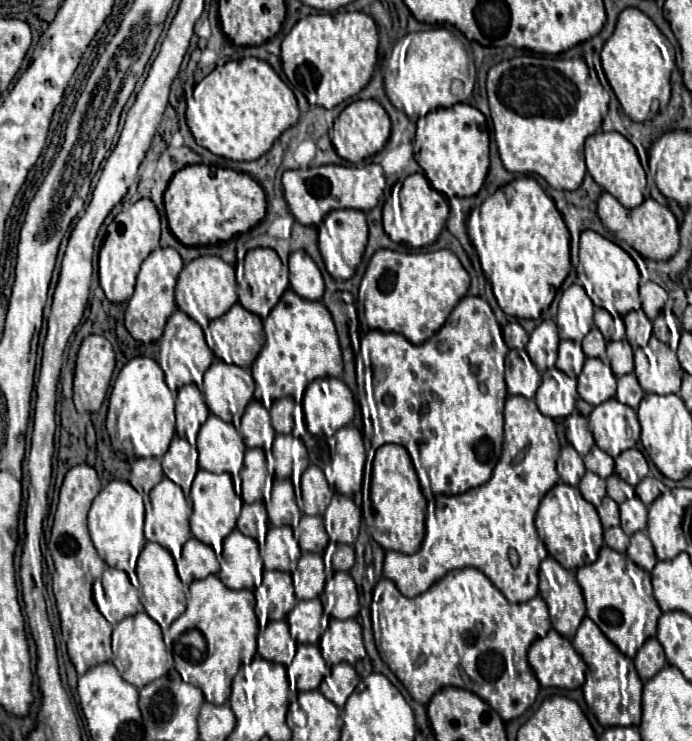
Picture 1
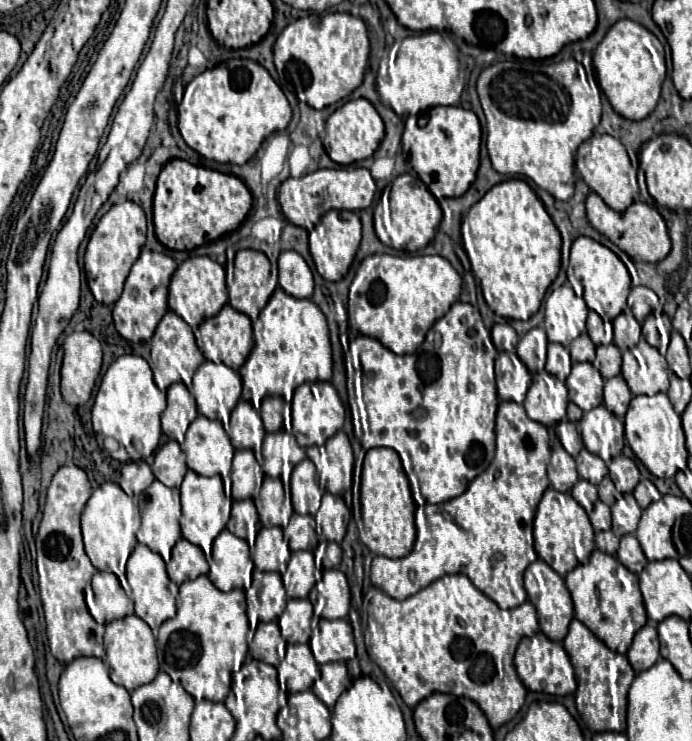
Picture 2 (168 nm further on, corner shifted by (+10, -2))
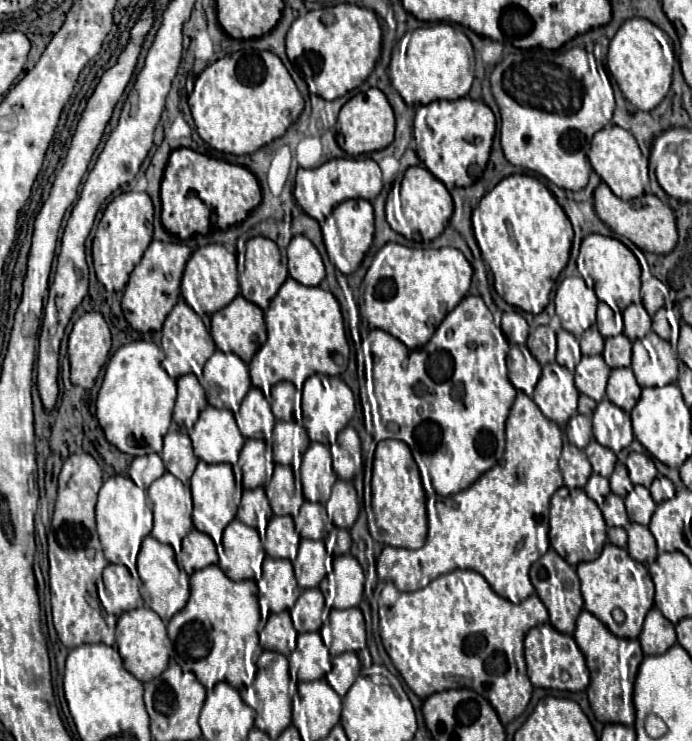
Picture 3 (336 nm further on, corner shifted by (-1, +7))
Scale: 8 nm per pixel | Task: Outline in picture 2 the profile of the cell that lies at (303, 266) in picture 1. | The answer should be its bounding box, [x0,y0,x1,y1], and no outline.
[278,250,314,298]

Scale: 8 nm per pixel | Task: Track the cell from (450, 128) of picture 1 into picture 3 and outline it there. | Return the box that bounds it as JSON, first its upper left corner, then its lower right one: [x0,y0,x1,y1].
[413,97,495,189]

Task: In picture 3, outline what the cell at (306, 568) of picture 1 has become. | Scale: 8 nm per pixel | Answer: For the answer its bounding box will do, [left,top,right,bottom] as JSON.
[293,539,332,589]

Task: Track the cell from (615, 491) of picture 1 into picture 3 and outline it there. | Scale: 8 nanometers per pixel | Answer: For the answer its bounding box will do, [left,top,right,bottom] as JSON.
[609,463,634,497]

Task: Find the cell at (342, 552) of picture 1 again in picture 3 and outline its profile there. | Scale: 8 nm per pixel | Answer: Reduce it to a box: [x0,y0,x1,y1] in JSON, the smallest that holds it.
[325,528,351,557]

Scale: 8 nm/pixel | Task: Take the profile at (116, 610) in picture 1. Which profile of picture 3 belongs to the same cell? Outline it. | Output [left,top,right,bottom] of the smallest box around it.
[100,565,143,616]

